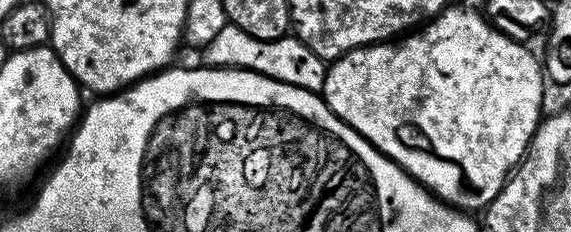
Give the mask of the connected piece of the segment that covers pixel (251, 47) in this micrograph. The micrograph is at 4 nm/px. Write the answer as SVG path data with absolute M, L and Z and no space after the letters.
M227 24L206 43L201 50L201 64L206 67L235 67L249 69L262 74L275 81L281 81L287 85L293 85L299 89L305 89L311 93L324 93L324 81L328 78L328 69L324 58L311 49L309 45L301 43L295 35L285 35L273 41L263 41L246 31L242 31L237 25Z

